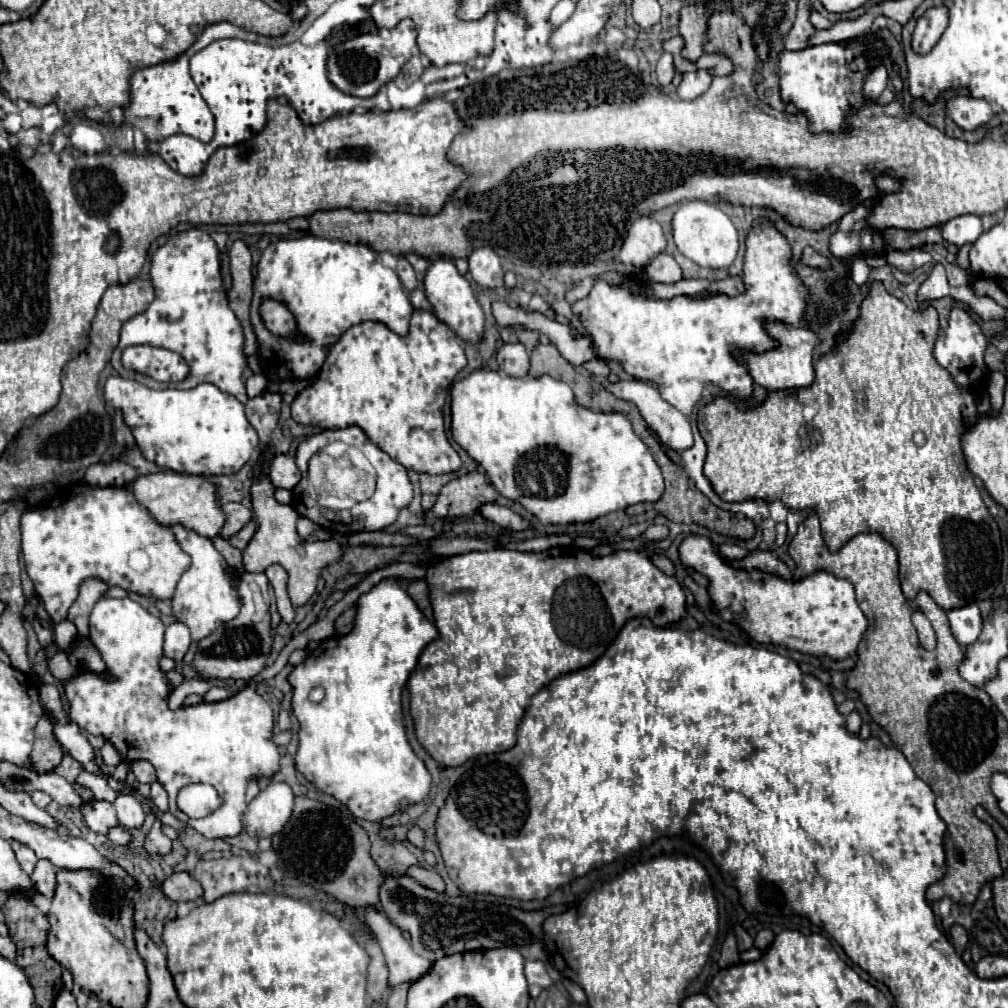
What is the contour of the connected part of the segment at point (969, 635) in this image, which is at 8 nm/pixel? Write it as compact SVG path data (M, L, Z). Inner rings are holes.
M976 603L960 607L960 609L950 609L948 619L950 619L950 627L952 627L956 641L964 647L972 645L978 639L982 625L984 625L984 619Z

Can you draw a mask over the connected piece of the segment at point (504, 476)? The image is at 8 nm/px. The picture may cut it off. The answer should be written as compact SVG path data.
M480 369L480 371L474 371L470 373L468 377L464 377L462 381L454 383L452 387L452 437L454 441L476 461L484 467L490 483L494 485L494 489L520 503L526 511L530 511L542 525L570 525L570 523L588 523L588 521L594 521L606 513L612 513L612 511L620 511L620 509L626 509L628 505L634 505L634 503L642 503L642 501L658 501L662 497L662 491L664 491L664 481L662 481L662 473L660 473L660 467L656 465L650 449L642 443L642 439L632 431L632 423L622 415L622 413L596 413L592 409L586 409L582 405L578 405L574 401L574 393L570 389L570 385L566 385L564 381L558 381L550 375L542 375L538 379L534 377L510 377L510 375L504 375L500 371L486 371L486 369Z

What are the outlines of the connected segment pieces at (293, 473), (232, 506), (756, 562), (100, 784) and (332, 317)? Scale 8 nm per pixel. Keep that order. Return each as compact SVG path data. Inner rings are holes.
M276 455L272 459L268 477L270 477L274 487L292 489L300 481L300 471L298 471L298 467L290 455Z
M222 503L222 511L226 515L226 523L220 531L220 537L224 537L224 539L230 539L254 517L252 509L242 503Z
M752 551L748 553L744 559L738 559L738 561L732 561L730 563L732 567L736 569L746 569L746 571L752 571L752 569L762 569L762 571L768 571L768 573L774 573L786 581L792 579L792 573L790 569L778 559L774 557L770 551Z
M82 771L82 773L78 775L78 783L80 783L80 785L86 785L86 787L90 787L96 799L114 801L114 799L116 799L116 795L118 795L118 791L110 789L110 787L108 787L108 783L106 783L102 777L96 777L96 775L92 775L92 773L86 773L86 771Z
M314 235L300 239L282 239L268 245L258 261L258 273L254 279L254 295L250 307L250 323L258 339L258 361L264 375L278 383L288 379L312 379L318 375L328 345L334 345L344 331L364 321L382 321L394 333L406 335L412 305L396 275L396 271L384 267L380 255L368 245L350 245L344 241L330 241ZM266 295L274 295L278 301L288 303L296 317L298 333L308 337L308 343L292 343L266 331L258 307Z

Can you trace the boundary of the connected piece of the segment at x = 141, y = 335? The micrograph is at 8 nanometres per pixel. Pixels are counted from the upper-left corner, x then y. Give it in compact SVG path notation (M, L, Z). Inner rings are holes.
M202 229L170 235L166 243L152 255L150 279L154 287L154 301L144 313L132 317L122 325L120 343L112 353L112 367L124 379L134 379L152 389L192 389L208 381L234 395L240 403L246 403L248 395L242 383L242 371L246 367L244 335L236 315L228 307L228 297L220 277L220 253L214 239ZM128 345L166 347L182 355L190 365L190 377L180 383L158 383L140 373L126 371L120 363L120 355Z

